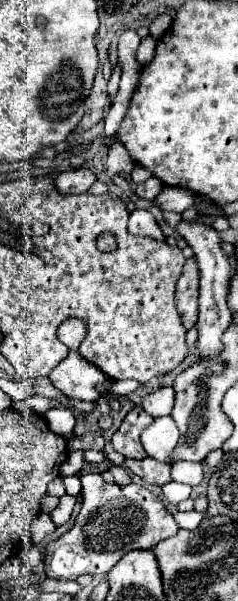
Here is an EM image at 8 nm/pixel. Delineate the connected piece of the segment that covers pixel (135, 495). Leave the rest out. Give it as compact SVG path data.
M82 474L82 506L74 526L44 550L46 576L56 580L76 580L80 574L106 576L130 550L150 550L160 540L178 532L172 514L160 496L140 484L108 484L100 474Z

